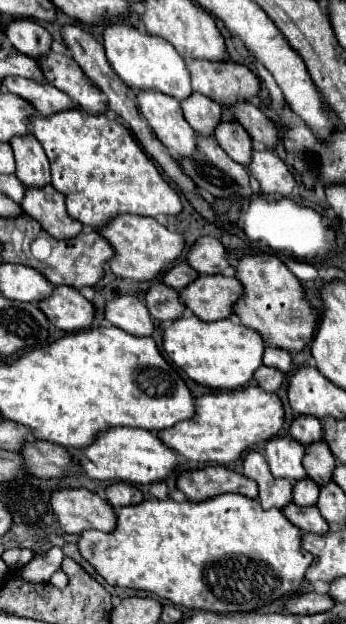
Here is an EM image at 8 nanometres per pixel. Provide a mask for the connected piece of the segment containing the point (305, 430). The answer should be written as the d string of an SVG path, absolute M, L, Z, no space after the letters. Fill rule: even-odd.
M296 416L296 420L290 426L290 434L304 446L308 446L310 442L322 440L322 436L324 436L322 430L324 428L318 418L302 418L302 416Z

